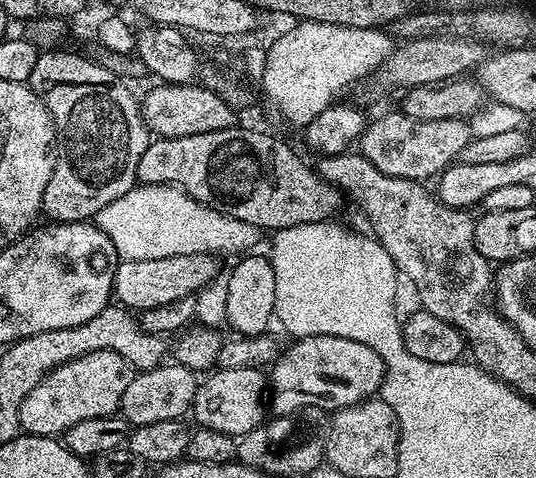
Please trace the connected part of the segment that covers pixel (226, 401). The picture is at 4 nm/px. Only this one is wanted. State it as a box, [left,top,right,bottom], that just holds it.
[192,368,268,439]

